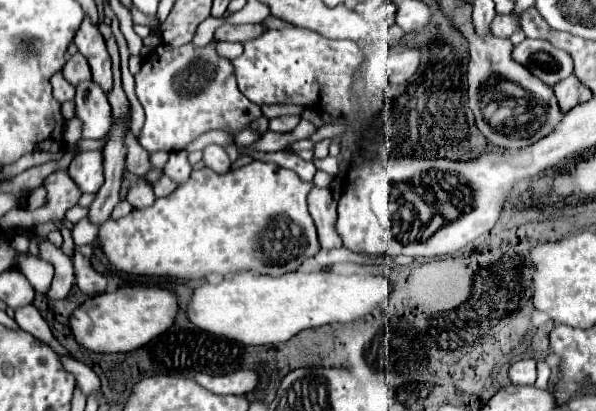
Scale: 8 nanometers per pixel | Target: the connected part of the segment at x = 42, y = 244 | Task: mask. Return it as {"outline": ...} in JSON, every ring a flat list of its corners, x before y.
{"outline":[[39,237,39,249,41,249,41,259,47,259,55,265,55,277,53,277,47,297,65,299,75,285,75,271,73,271,71,259,61,249,57,249,53,243,49,243,49,239,45,237]]}

